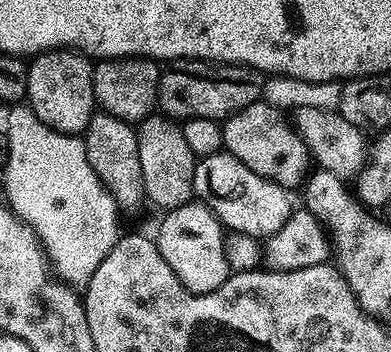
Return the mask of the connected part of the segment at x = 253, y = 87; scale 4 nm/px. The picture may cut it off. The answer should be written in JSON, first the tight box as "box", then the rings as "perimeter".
{"box":[158,60,265,120],"perimeter":[[[188,60],[184,70],[165,69],[160,75],[158,96],[159,109],[173,120],[185,118],[214,118],[223,120],[234,112],[259,102],[263,96],[265,75],[250,66],[220,64],[209,68],[203,61]]]}

